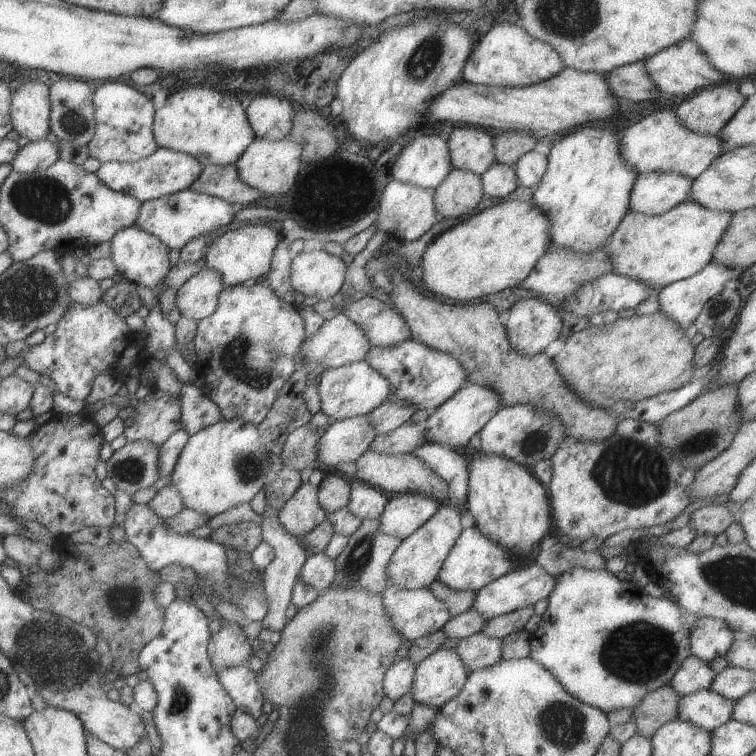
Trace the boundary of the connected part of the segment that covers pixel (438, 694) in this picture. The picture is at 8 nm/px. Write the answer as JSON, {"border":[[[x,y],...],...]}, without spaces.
{"border":[[[437,649],[415,666],[412,698],[439,709],[458,696],[469,674],[454,649]]]}

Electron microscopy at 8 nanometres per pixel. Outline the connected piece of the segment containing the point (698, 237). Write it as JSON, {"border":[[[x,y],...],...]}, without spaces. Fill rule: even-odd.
{"border":[[[690,200],[656,216],[628,211],[606,244],[613,264],[611,272],[643,282],[654,293],[670,283],[694,276],[712,261],[714,248],[732,215],[728,211],[704,208]]]}

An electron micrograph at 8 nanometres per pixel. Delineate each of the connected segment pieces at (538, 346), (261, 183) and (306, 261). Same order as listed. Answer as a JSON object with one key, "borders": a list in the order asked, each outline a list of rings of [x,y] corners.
{"borders":[[[[518,298],[509,308],[506,332],[511,347],[524,356],[546,352],[547,346],[558,339],[563,327],[556,306],[549,299]]],[[[290,136],[281,141],[267,141],[256,137],[234,166],[244,184],[259,190],[263,196],[280,196],[294,186],[302,166],[301,154],[302,147]]],[[[331,249],[302,252],[291,260],[291,285],[304,297],[317,296],[321,301],[332,299],[340,292],[346,264]]]]}

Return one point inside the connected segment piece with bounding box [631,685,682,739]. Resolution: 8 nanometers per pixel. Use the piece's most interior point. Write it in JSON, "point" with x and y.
{"point":[658,707]}

